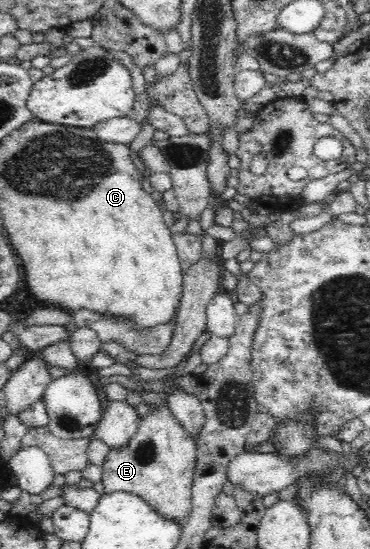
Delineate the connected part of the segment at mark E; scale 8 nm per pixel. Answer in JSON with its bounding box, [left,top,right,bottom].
[101,404,197,524]

